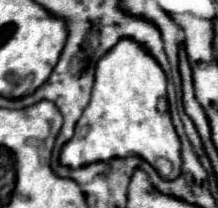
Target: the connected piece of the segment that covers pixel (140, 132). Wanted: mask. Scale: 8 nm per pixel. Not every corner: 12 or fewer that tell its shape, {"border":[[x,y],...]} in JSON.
{"border":[[133,39],[97,61],[61,151],[79,169],[129,153],[181,173],[167,79]]}

